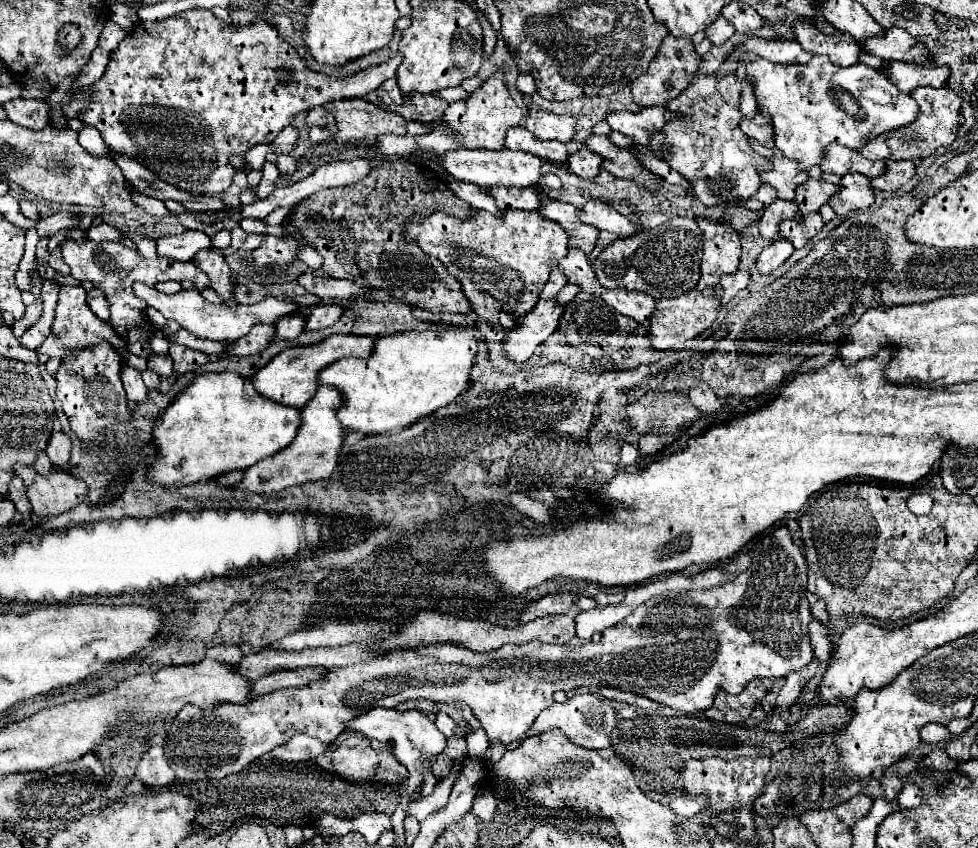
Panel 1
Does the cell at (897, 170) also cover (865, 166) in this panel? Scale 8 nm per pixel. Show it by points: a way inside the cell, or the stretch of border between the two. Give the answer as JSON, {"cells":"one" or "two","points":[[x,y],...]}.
{"cells":"two","points":[[871,180],[875,179],[876,177],[881,177],[883,174],[886,174],[887,167],[885,162]]}

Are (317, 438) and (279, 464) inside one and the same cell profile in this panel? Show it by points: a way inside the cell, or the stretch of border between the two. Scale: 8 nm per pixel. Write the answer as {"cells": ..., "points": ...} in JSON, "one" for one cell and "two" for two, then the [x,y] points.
{"cells":"one","points":[[296,450]]}

